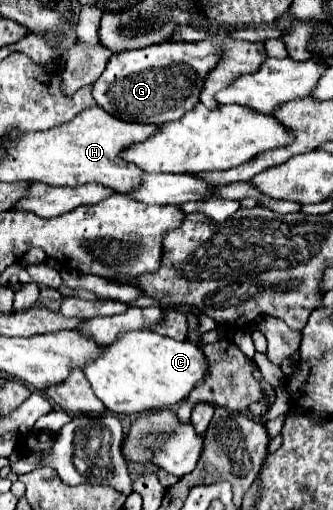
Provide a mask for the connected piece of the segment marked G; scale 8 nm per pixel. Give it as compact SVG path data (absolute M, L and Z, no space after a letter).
M208 38L202 42L164 42L140 50L112 54L106 70L96 80L92 96L100 108L126 122L164 124L180 120L200 102L204 78L220 62L220 40Z

